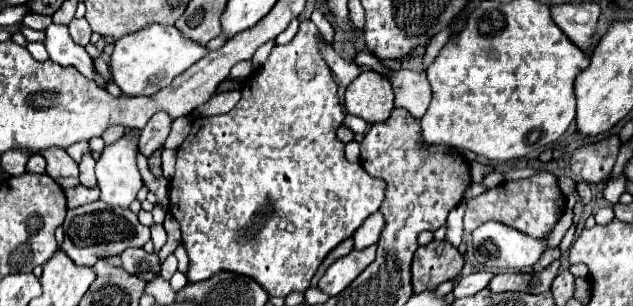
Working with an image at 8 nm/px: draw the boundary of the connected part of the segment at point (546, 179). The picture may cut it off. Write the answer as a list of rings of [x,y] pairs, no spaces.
[[[540,171],[538,175],[530,179],[518,179],[500,183],[494,189],[488,189],[486,193],[466,201],[466,213],[464,213],[464,231],[474,231],[486,221],[498,221],[508,227],[514,227],[522,233],[528,233],[532,237],[548,237],[552,229],[556,227],[558,219],[562,217],[566,207],[564,195],[558,189],[556,177],[548,171]]]

